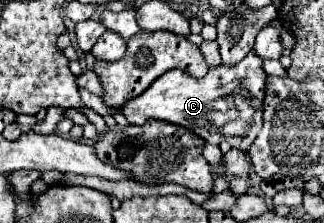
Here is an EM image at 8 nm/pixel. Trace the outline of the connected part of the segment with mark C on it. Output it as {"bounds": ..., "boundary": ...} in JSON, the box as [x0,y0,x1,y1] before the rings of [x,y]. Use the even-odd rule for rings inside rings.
{"bounds":[120,53,266,151],"boundary":[[[248,53],[234,67],[220,65],[216,69],[210,69],[202,79],[196,79],[180,69],[170,69],[160,75],[140,97],[126,101],[120,111],[132,125],[144,125],[148,119],[166,121],[194,131],[208,143],[220,145],[222,141],[228,141],[232,147],[248,151],[258,131],[262,129],[262,101],[266,85],[264,79],[266,73],[262,69],[262,59],[256,53]],[[220,99],[226,109],[216,111],[214,105]]]}

